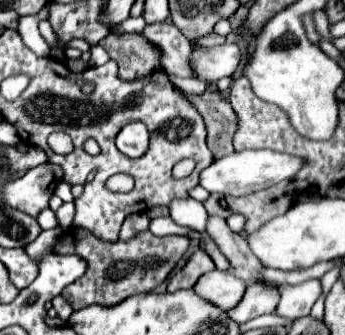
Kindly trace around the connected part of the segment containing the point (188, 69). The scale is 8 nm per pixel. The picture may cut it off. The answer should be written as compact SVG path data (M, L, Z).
M158 22L158 24L146 24L142 32L156 48L162 52L162 66L168 74L180 76L180 78L198 78L192 68L192 46L190 42L174 28L174 24Z

